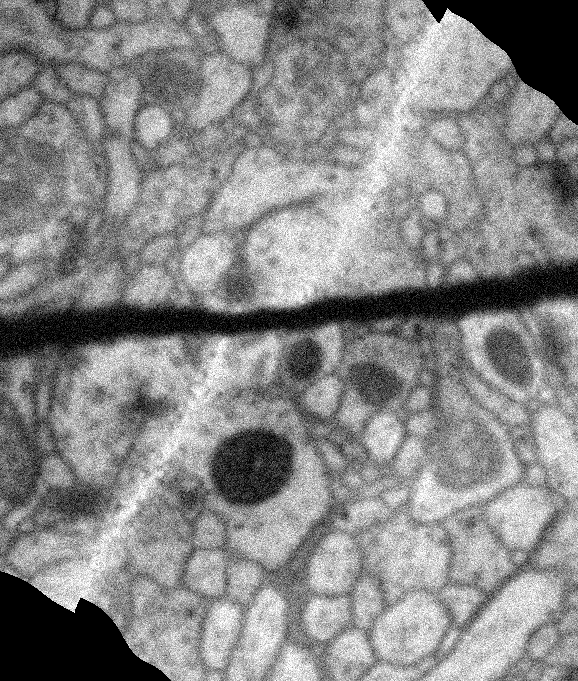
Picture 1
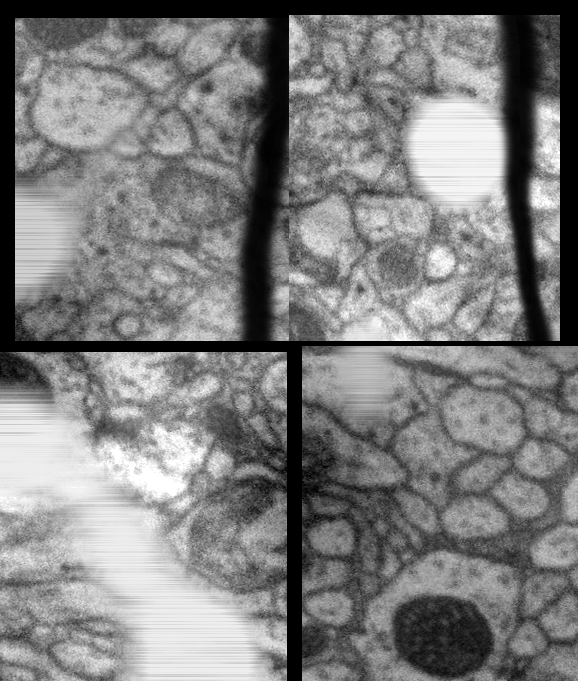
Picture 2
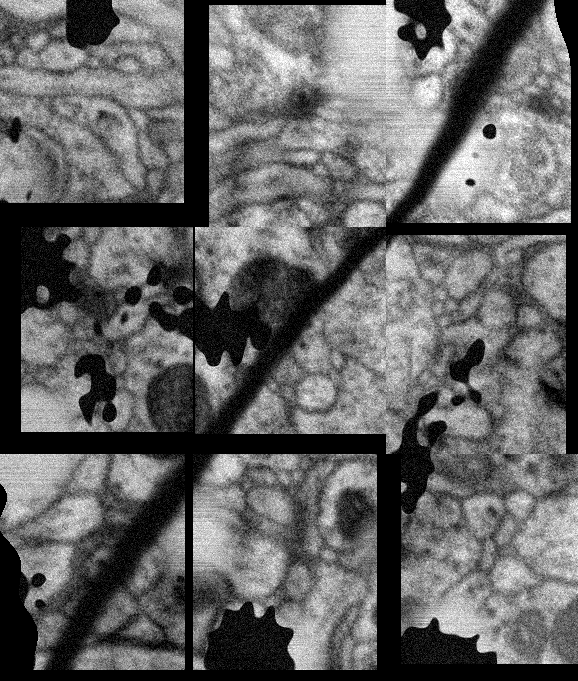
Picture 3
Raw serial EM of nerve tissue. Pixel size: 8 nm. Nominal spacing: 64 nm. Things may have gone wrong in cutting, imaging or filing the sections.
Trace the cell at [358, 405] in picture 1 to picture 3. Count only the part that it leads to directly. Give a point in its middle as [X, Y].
[262, 419]

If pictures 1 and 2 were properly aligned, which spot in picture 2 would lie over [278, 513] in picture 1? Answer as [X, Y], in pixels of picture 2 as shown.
[473, 589]

